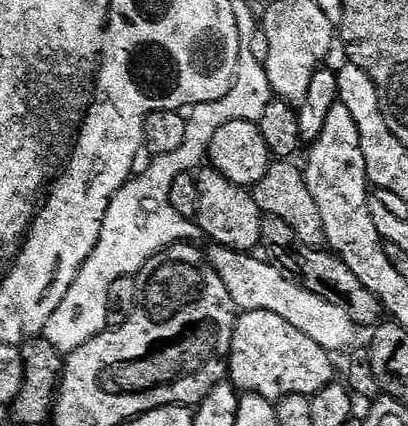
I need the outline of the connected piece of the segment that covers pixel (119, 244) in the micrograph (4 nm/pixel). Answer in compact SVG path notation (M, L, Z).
M252 62L250 66L241 65L237 69L235 84L225 97L190 108L185 125L185 141L181 149L154 156L150 160L152 163L136 179L129 180L109 199L107 212L101 216L103 228L93 253L89 253L73 285L69 285L69 293L65 293L61 305L57 305L53 317L49 317L45 325L42 338L47 339L49 345L53 345L61 353L70 353L81 349L85 341L108 330L109 285L126 275L138 276L143 266L166 247L196 238L196 224L181 217L181 213L173 209L173 201L169 201L169 189L173 189L173 181L178 175L184 174L188 169L198 168L208 158L213 133L217 133L221 125L229 125L229 121L234 119L257 124L261 121L265 108L271 104L273 92L266 66L256 62Z

